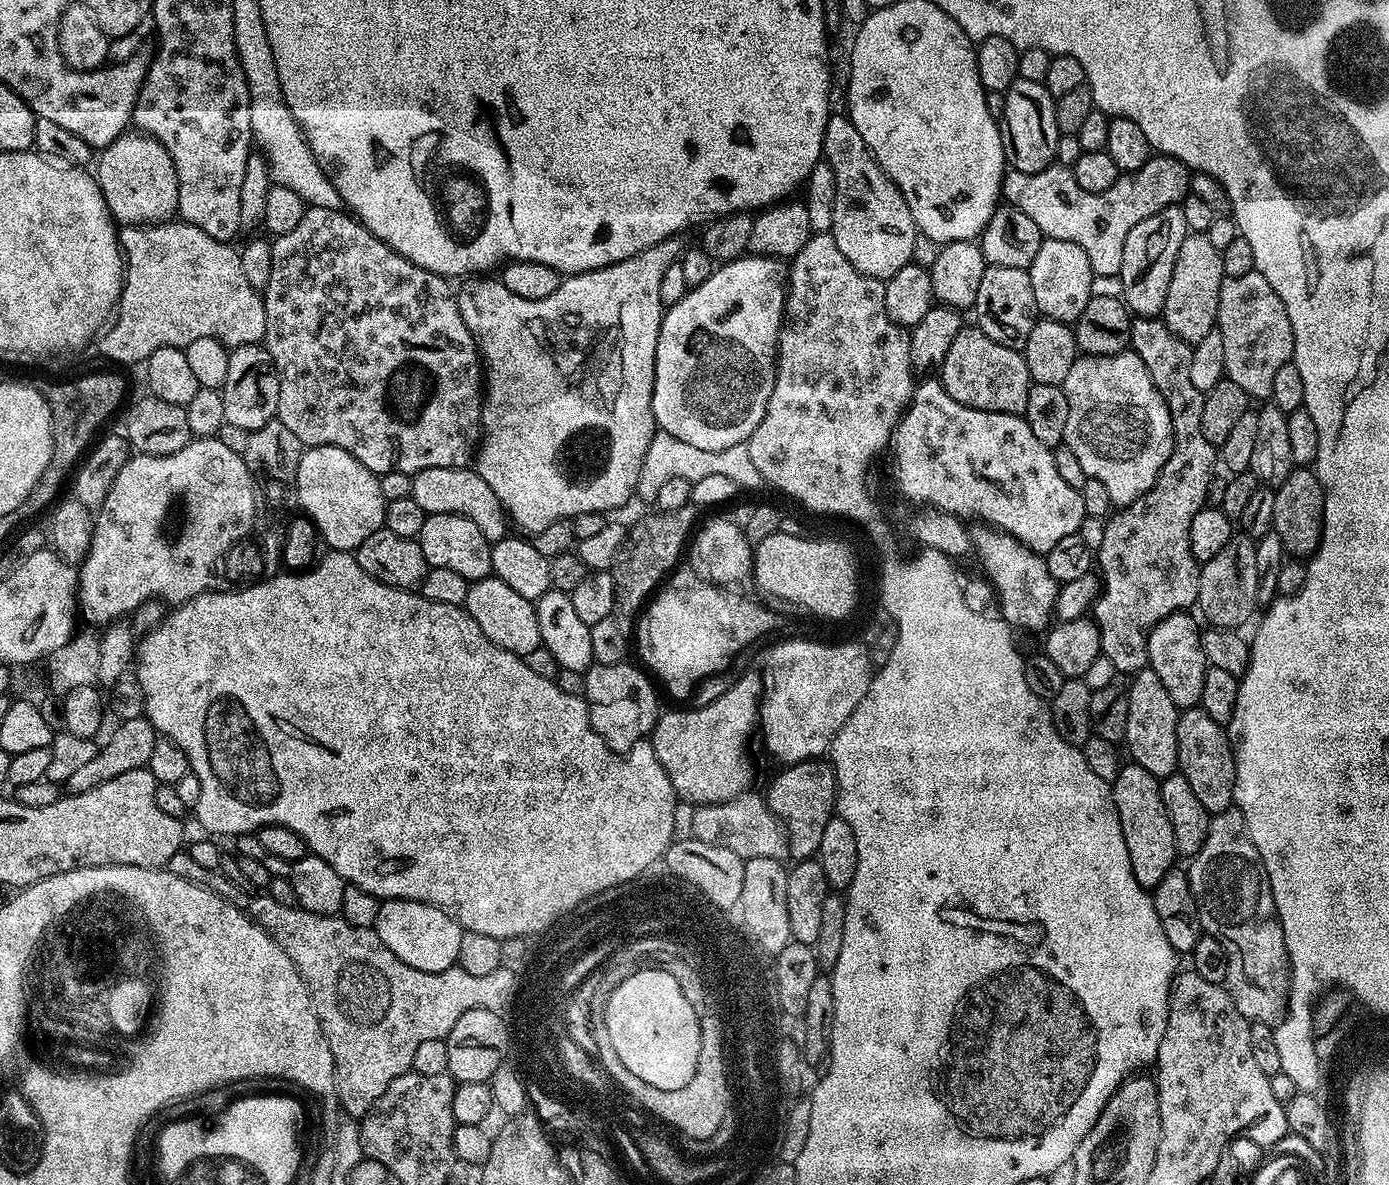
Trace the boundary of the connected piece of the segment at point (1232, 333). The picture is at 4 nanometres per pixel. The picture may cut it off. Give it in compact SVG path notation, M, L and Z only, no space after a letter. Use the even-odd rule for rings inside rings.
M1255 270L1238 278L1226 278L1220 284L1215 331L1220 334L1224 375L1234 386L1242 386L1249 398L1267 401L1278 366L1289 363L1294 350L1294 330L1282 306L1282 298L1274 294L1274 286Z

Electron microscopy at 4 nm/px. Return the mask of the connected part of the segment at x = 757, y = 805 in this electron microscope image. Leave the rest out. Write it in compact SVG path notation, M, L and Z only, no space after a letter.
M749 790L721 804L701 804L696 808L692 836L710 846L726 846L744 860L774 858L781 862L789 859L788 834L780 819L770 810L767 799L756 790Z

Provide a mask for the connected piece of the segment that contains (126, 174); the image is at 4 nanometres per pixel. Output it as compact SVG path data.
M129 130L110 146L106 146L99 153L94 164L94 175L97 186L102 190L106 206L110 210L112 219L117 225L130 224L163 224L165 220L173 219L178 212L178 174L166 146L147 132Z

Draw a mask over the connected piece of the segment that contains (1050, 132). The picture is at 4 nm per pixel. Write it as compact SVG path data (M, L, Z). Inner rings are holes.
M1017 79L1004 93L1004 115L999 117L1004 159L1009 169L1018 172L1046 170L1056 159L1061 136L1054 118L1056 102L1043 83Z

